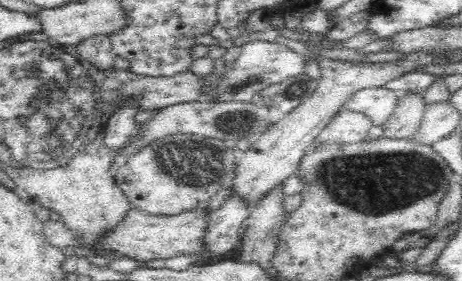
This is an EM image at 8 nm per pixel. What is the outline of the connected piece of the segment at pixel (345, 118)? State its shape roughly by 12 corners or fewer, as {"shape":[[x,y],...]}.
{"shape":[[341,110],[307,147],[363,142],[371,120]]}

